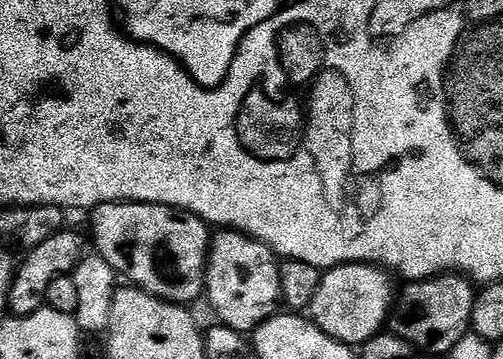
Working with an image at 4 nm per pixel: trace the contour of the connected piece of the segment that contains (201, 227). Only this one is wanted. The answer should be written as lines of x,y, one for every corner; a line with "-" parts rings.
118,202
116,204
101,204
97,208
92,209
93,216
93,240
91,236
91,244
95,247
96,255
101,256
113,268
115,273
126,276
128,283
134,288
142,288
147,294
157,296
161,300
166,300
172,304
180,304
182,306
193,306
197,299
205,296
205,268
209,265
209,242
211,239
210,225
204,220
200,220
195,214
184,212
181,208
172,208
166,204
135,204
132,202

